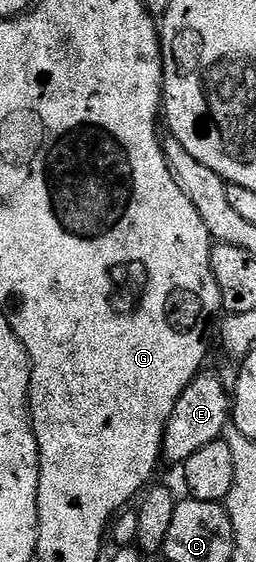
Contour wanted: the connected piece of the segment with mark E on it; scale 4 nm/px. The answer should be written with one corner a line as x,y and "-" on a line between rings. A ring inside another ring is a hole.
200,373
196,375
192,383
177,397
177,405
173,405
173,413
167,422
167,428
163,434
162,458
176,465
186,463
193,453
201,453
205,445
209,445
214,439
220,438
229,426
232,418
233,399
226,387
215,375

